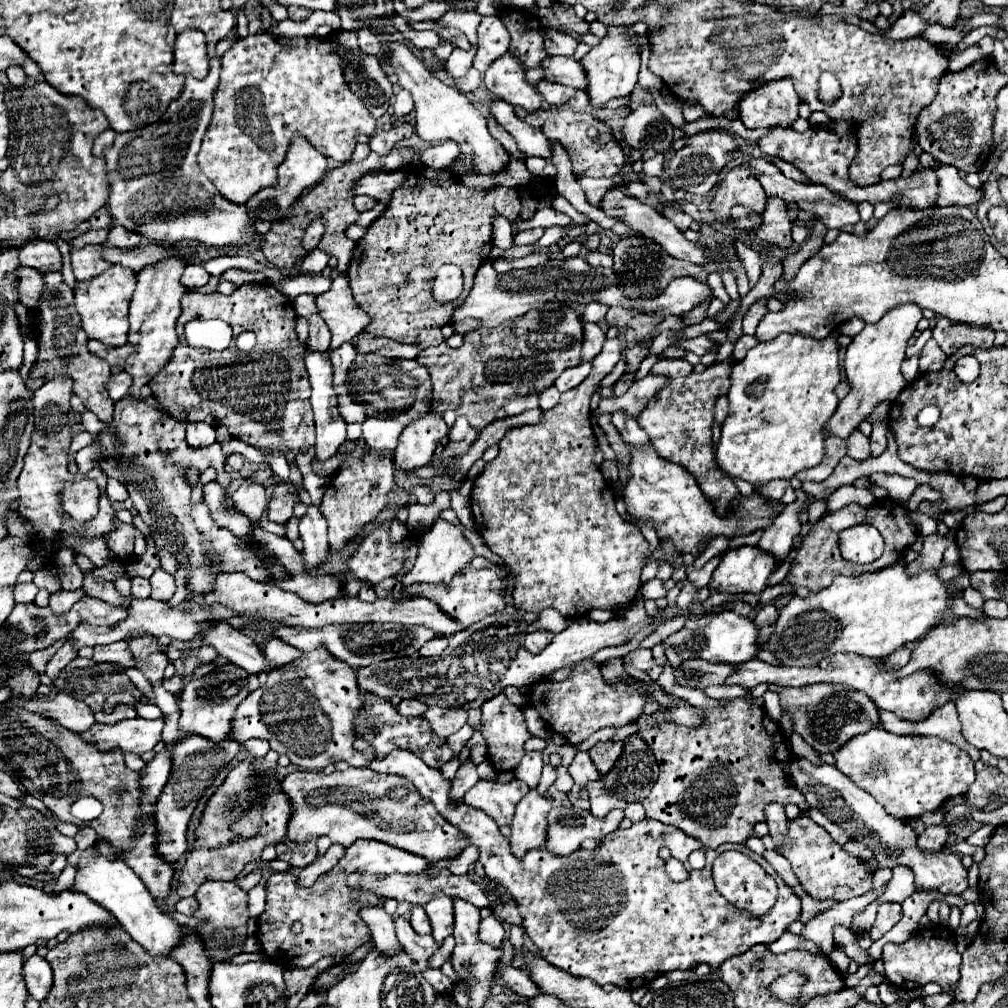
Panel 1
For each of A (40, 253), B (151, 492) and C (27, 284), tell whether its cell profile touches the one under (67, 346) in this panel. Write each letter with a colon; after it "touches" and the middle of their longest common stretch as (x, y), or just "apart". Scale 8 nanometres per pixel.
A: touches (51, 271)
B: touches (112, 413)
C: touches (40, 293)

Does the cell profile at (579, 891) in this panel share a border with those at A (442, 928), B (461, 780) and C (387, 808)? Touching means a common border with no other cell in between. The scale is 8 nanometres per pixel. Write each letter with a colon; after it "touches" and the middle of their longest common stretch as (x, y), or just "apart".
A: apart
B: touches (449, 798)
C: touches (436, 809)

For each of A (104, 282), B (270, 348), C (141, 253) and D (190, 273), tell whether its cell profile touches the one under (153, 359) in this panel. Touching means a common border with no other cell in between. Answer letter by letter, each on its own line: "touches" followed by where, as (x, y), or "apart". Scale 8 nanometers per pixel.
A: touches (129, 306)
B: touches (164, 365)
C: touches (157, 262)
D: touches (180, 279)

